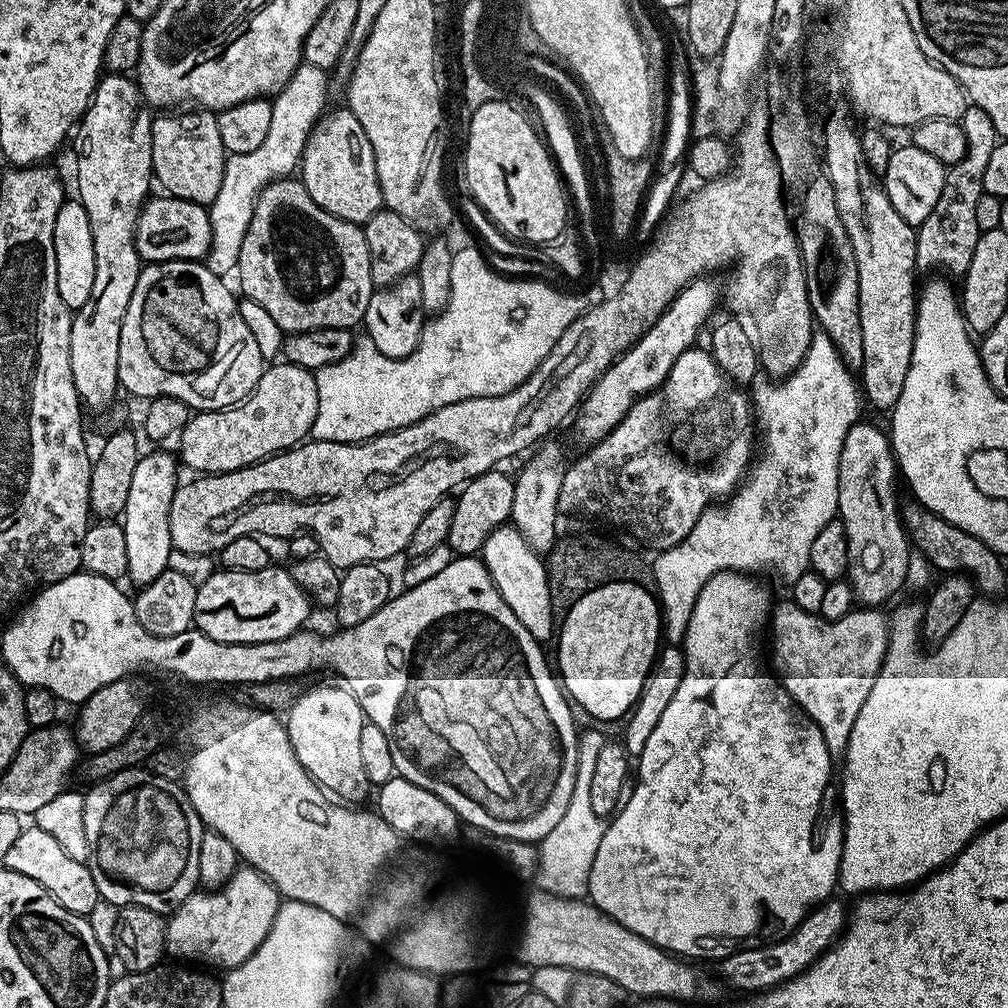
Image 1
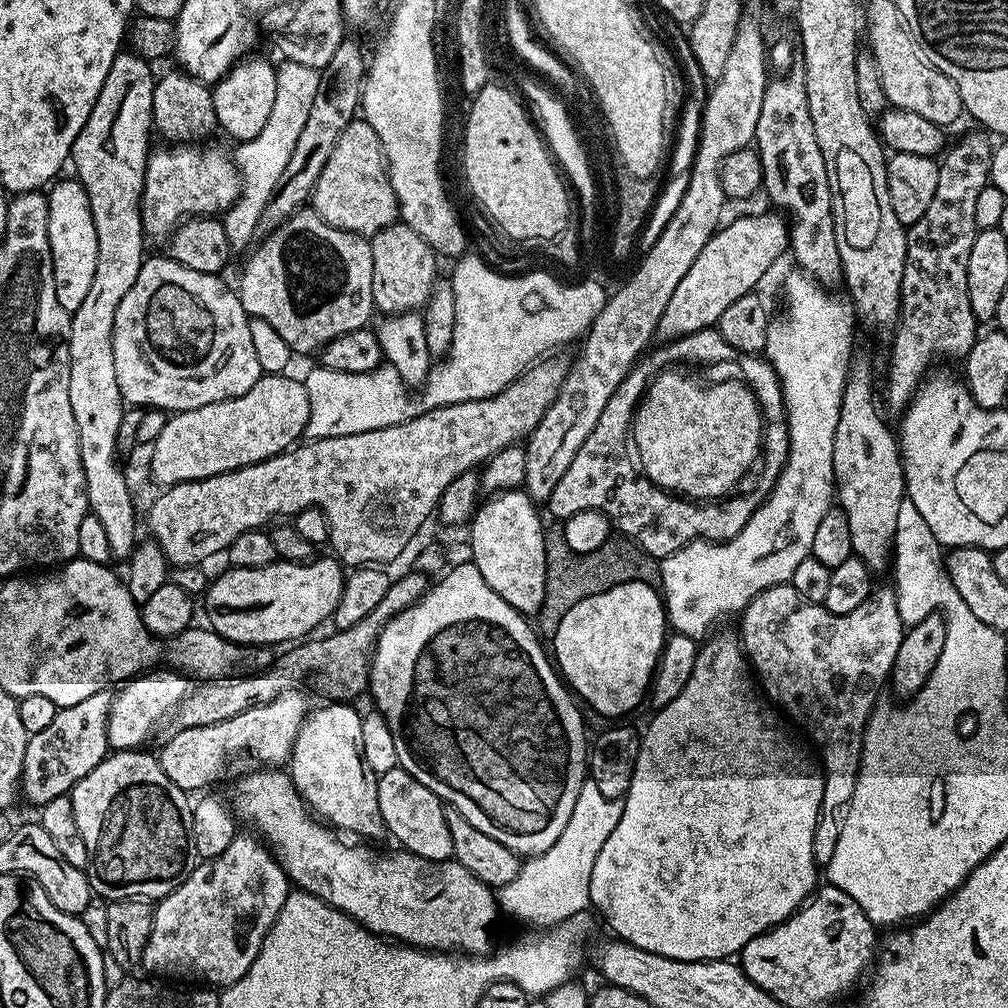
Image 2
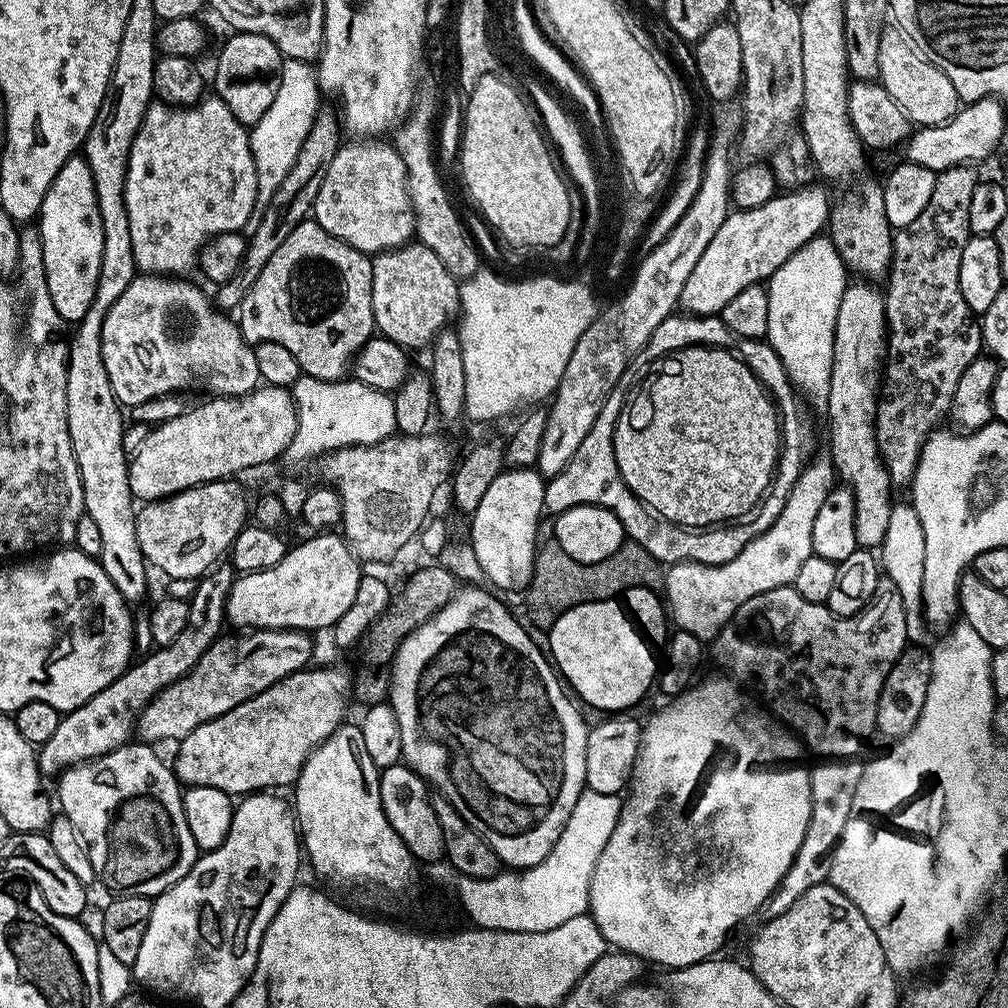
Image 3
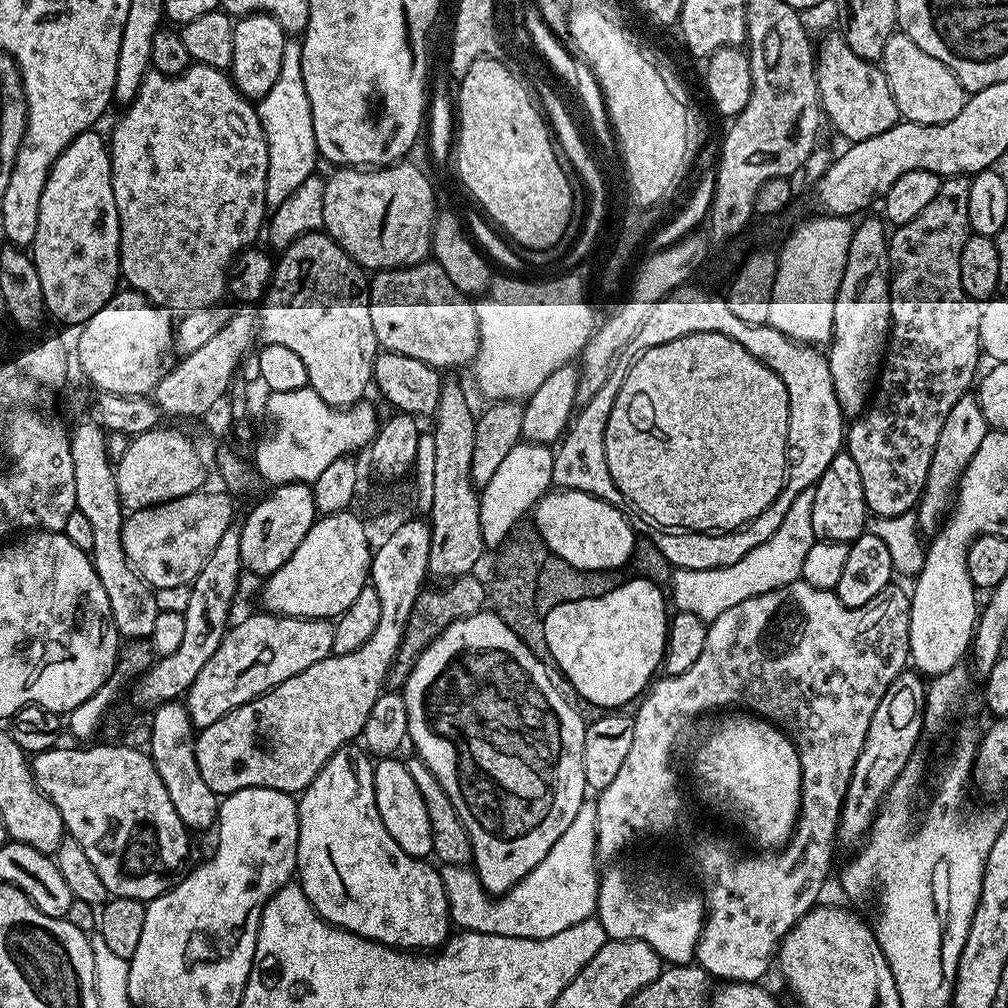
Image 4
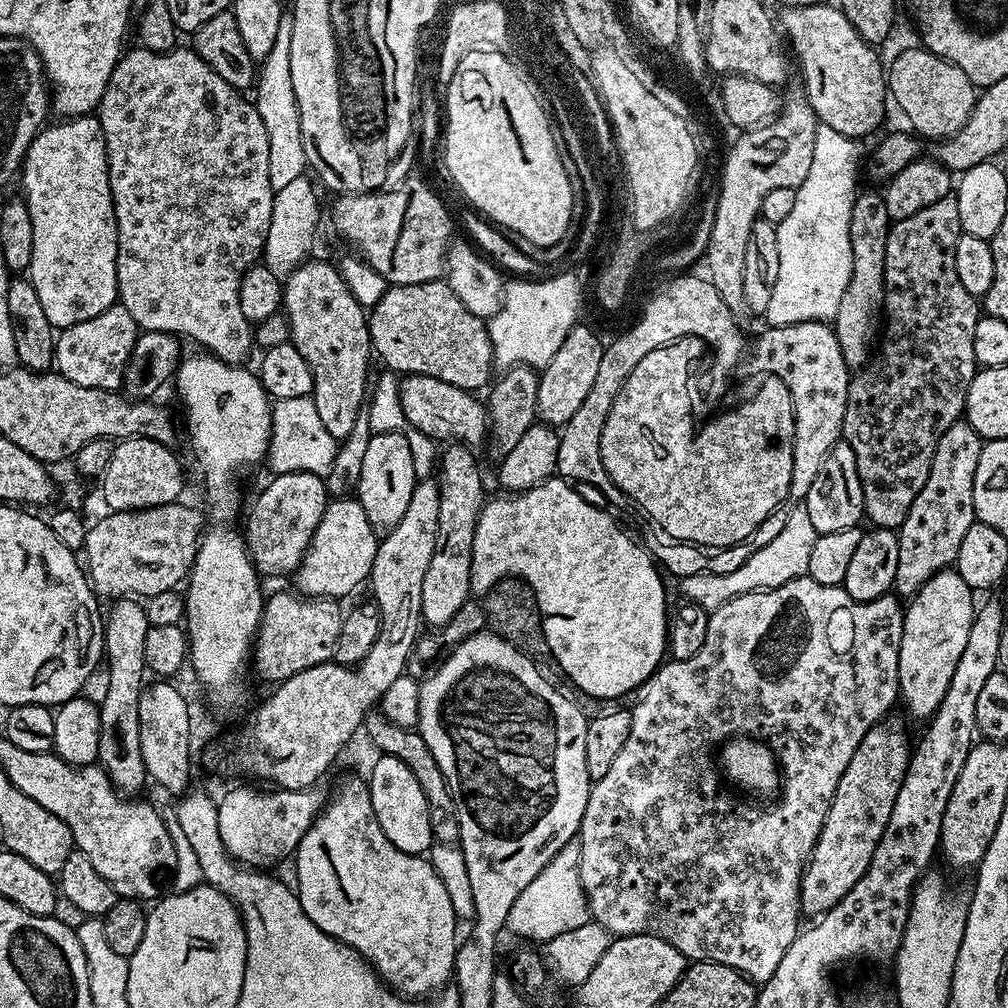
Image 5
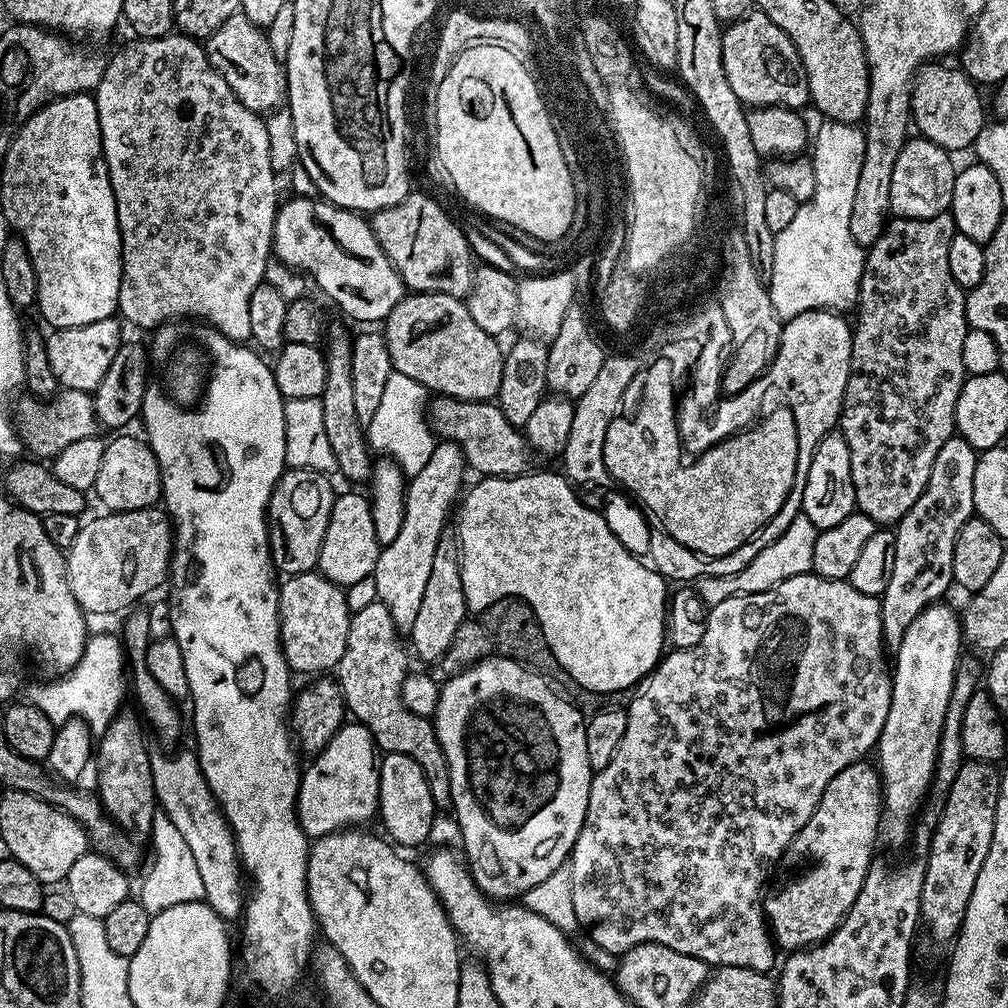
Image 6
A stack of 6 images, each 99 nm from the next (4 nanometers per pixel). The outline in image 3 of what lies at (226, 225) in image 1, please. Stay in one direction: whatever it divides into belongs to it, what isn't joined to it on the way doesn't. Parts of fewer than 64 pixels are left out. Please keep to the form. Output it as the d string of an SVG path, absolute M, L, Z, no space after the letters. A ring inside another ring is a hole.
M285 59L282 78L278 82L278 95L275 96L270 110L262 114L257 124L251 125L248 133L260 187L256 199L257 209L263 210L270 198L274 198L274 190L282 186L282 178L290 174L290 166L294 166L294 158L298 158L298 150L302 150L306 134L310 134L310 126L314 124L316 113L321 111L320 100L322 101L322 93L316 82L315 67L307 60Z

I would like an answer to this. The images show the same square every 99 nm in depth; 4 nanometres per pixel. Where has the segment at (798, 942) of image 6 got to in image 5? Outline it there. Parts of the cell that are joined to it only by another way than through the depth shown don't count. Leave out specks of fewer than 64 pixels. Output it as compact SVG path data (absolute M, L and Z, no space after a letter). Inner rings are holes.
M896 714L874 725L858 742L858 750L854 750L854 758L850 758L850 766L842 770L842 778L838 778L838 790L834 790L834 798L830 802L830 810L822 822L822 830L818 834L818 842L810 854L808 864L804 868L804 876L800 880L800 910L805 917L819 918L828 912L847 894L850 886L866 874L870 866L870 858L874 858L874 850L878 850L878 842L882 838L882 830L886 830L886 822L890 822L890 814L894 810L894 798L898 798L898 790L904 781L908 769L910 740L902 721Z

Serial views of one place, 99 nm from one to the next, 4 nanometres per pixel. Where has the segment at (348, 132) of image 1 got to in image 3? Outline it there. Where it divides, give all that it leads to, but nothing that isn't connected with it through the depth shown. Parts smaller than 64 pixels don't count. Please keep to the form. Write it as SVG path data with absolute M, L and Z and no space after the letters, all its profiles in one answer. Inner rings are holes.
M356 138L341 143L334 154L334 162L330 162L326 170L326 178L322 178L318 198L312 204L311 215L316 224L326 230L326 234L334 234L334 238L365 254L379 254L400 248L413 239L416 231L416 215L408 193L408 171L396 147L386 141L384 138Z

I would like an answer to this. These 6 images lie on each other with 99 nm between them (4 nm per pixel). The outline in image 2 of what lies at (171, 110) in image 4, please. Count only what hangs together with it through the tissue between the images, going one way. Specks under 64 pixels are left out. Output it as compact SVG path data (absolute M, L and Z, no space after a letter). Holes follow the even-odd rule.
M193 142L190 144L172 144L168 148L153 147L148 153L144 171L144 192L140 196L140 213L144 223L144 234L149 241L163 245L172 239L172 233L194 216L216 216L232 207L240 196L240 171L236 169L233 153L220 144L213 142Z

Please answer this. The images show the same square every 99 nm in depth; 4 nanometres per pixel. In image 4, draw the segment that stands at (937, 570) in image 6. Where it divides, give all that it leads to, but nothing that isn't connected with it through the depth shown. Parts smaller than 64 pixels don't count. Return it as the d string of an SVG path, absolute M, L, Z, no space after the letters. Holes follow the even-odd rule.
M969 394L954 402L954 410L950 410L946 423L942 426L942 434L938 434L938 446L934 446L924 493L921 494L920 503L915 509L921 533L932 534L939 529L946 513L953 507L960 473L964 471L970 458L978 454L978 446L982 446L982 438L986 438L989 430L986 418L982 414L982 406L978 406L975 395Z

